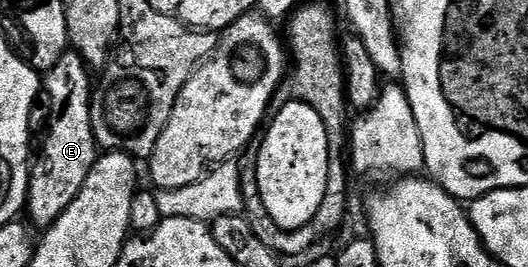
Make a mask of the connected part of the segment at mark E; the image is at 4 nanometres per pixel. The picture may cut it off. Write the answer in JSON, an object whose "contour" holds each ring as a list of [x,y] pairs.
{"contour":[[[69,51],[54,63],[54,67],[47,70],[42,81],[42,89],[52,100],[52,126],[48,129],[48,138],[44,141],[44,150],[40,153],[40,162],[33,164],[28,179],[28,203],[26,213],[32,216],[34,224],[47,229],[63,215],[66,207],[74,203],[78,191],[82,191],[82,183],[86,183],[86,175],[94,167],[98,156],[96,136],[92,134],[92,98],[94,96],[94,81],[88,78],[89,66],[85,65],[79,53]]]}

